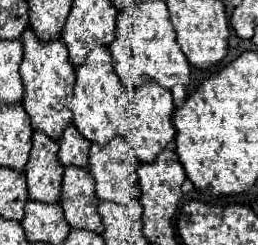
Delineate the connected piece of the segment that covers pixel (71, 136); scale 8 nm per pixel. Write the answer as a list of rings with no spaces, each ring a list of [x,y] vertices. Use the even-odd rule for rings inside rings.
[[[68,125],[62,139],[60,139],[60,151],[58,151],[58,161],[68,167],[88,167],[88,151],[90,151],[90,141],[86,141],[74,125]]]

